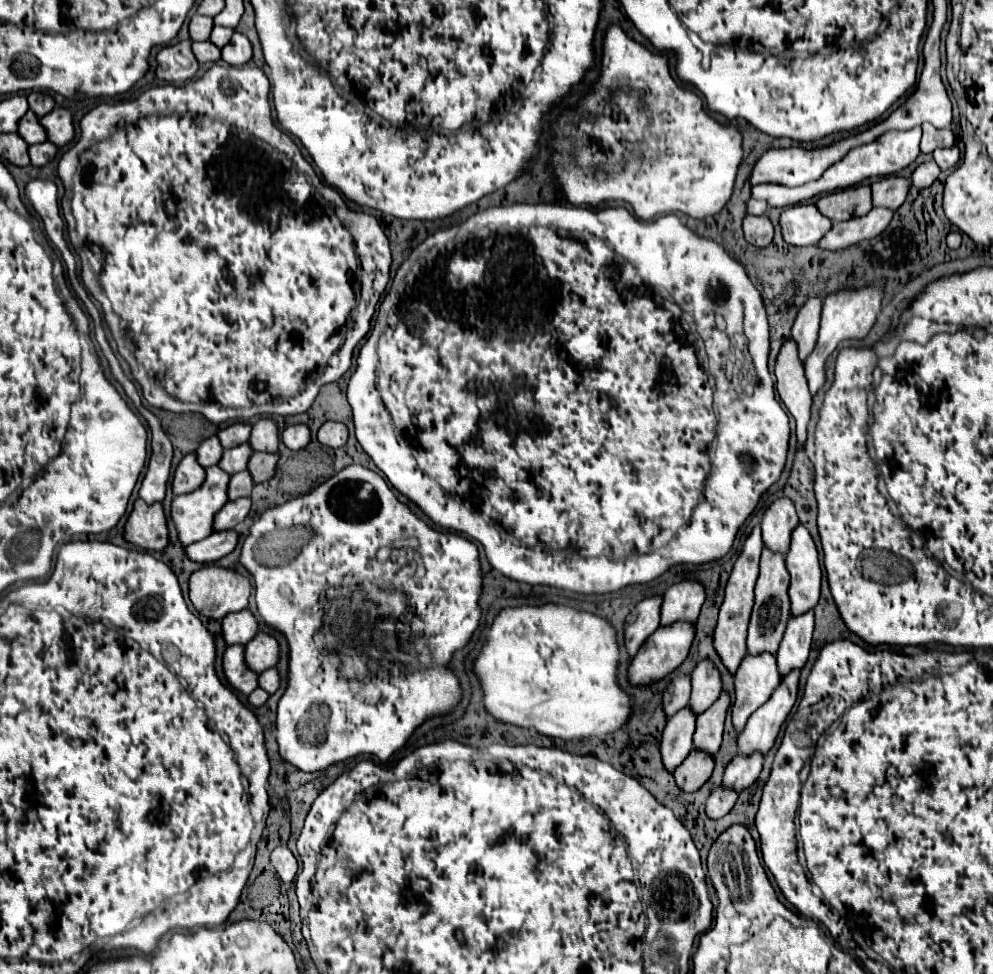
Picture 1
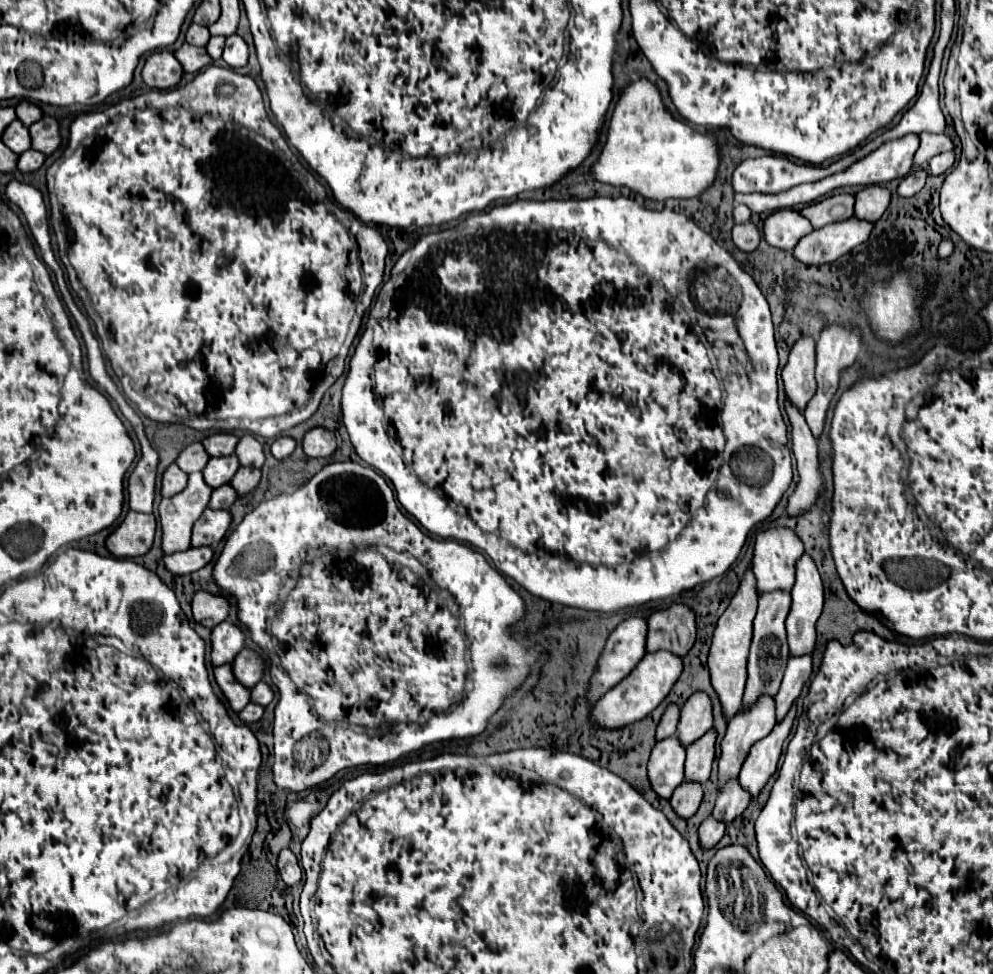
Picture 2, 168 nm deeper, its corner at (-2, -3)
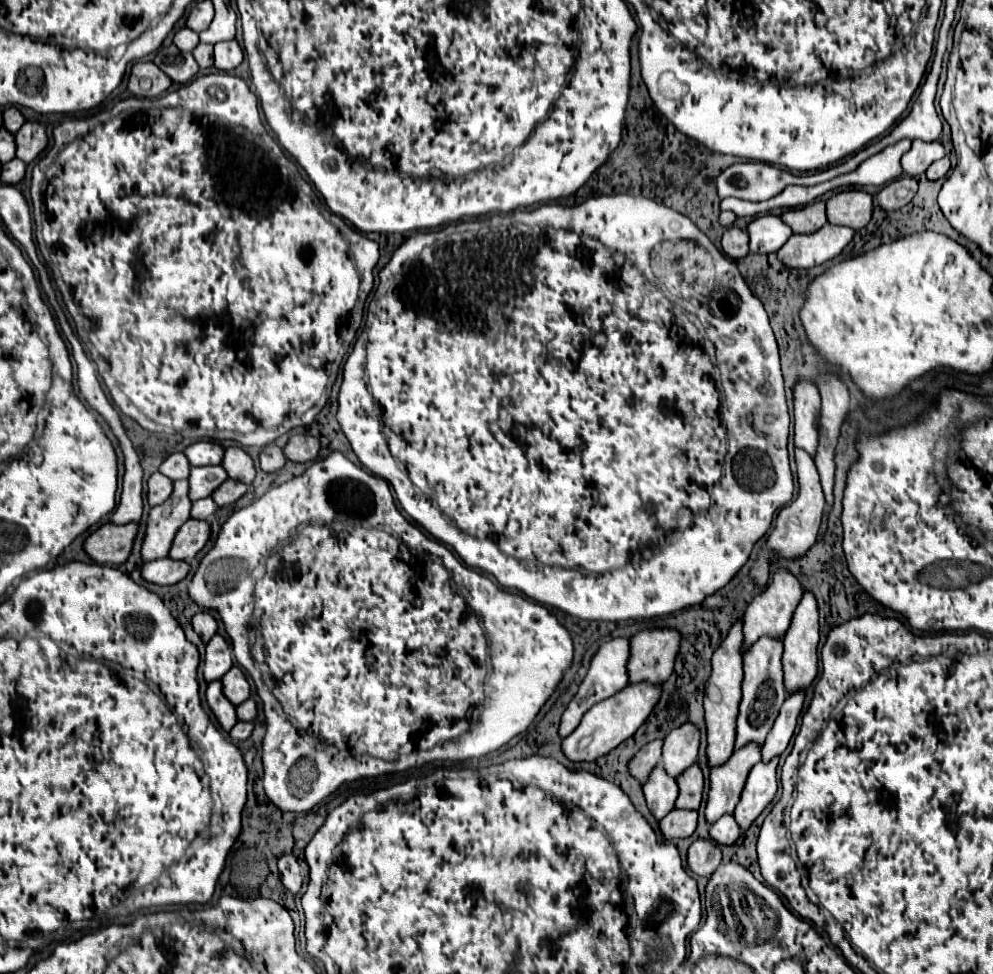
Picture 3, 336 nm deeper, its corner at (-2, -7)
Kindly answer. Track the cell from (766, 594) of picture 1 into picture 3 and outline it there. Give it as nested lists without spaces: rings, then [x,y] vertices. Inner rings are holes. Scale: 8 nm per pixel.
[[[763,637],[755,641],[743,657],[743,699],[739,705],[739,717],[737,717],[737,741],[735,747],[743,747],[745,743],[763,743],[769,729],[773,727],[775,717],[779,715],[779,707],[785,701],[785,685],[783,685],[783,639],[775,637]]]

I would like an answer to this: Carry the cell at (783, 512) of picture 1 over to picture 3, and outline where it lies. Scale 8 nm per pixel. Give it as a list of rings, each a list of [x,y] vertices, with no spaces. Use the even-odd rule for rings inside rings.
[[[775,569],[771,581],[761,589],[761,593],[757,593],[757,597],[753,597],[753,601],[749,603],[745,615],[743,615],[743,633],[745,633],[745,645],[743,651],[755,643],[761,635],[771,635],[771,637],[783,637],[783,633],[789,627],[789,621],[793,617],[795,607],[799,605],[803,595],[803,587],[799,583],[799,579],[795,579],[795,575],[789,569]]]

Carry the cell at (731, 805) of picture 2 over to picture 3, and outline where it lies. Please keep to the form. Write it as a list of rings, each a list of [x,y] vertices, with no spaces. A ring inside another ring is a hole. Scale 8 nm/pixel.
[[[723,815],[723,819],[717,819],[715,823],[709,825],[709,835],[711,839],[715,839],[717,843],[735,843],[737,837],[741,835],[737,823],[735,823],[735,815]]]

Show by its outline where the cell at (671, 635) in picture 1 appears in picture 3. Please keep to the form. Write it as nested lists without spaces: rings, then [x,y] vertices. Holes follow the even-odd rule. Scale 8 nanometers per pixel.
[[[635,683],[635,687],[627,685],[623,691],[615,693],[613,697],[597,703],[583,715],[579,727],[569,737],[563,739],[565,755],[571,761],[593,761],[597,757],[607,755],[613,747],[629,739],[639,729],[639,725],[647,721],[647,717],[651,715],[651,707],[655,705],[655,699],[659,699],[659,687],[651,687],[651,683]],[[583,737],[591,737],[591,743],[581,749],[579,741]]]

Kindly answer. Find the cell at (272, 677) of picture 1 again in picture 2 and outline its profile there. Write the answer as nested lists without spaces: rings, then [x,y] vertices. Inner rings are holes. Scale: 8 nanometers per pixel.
[[[259,683],[255,689],[251,689],[251,703],[259,703],[259,705],[269,705],[273,699],[273,691],[267,683]]]

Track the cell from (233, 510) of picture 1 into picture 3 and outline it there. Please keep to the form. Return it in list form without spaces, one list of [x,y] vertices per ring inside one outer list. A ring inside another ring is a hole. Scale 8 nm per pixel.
[[[189,519],[179,531],[169,551],[171,559],[195,559],[197,553],[207,545],[211,539],[211,525],[201,519]]]

